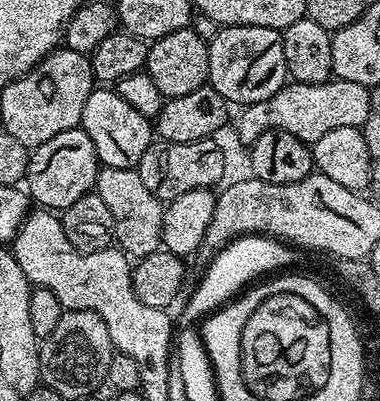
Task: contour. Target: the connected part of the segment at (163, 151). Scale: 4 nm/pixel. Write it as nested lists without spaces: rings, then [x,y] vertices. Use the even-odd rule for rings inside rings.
[[[214,138],[199,142],[151,141],[136,167],[140,180],[144,180],[148,192],[164,204],[176,196],[184,196],[184,192],[217,187],[217,182],[226,174],[226,154],[216,143]]]

